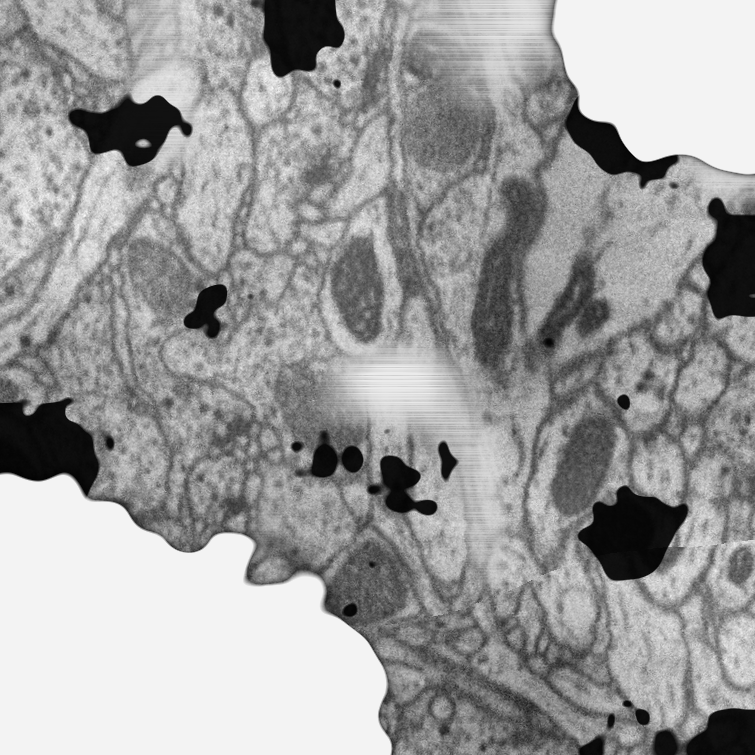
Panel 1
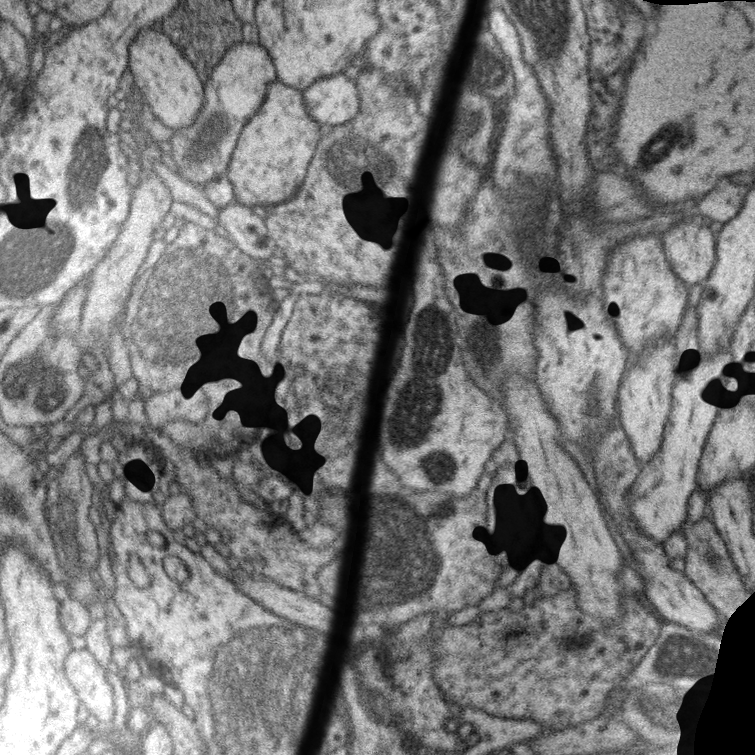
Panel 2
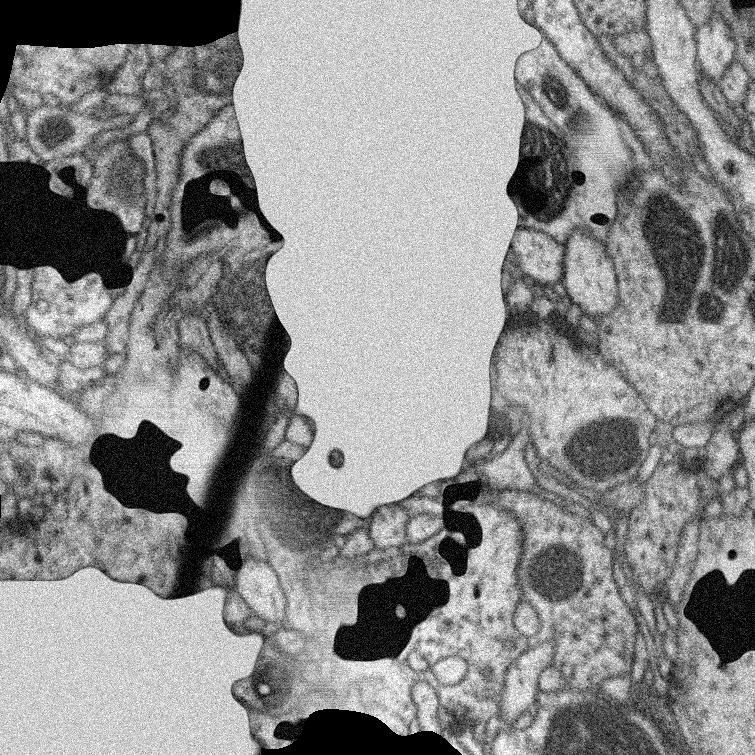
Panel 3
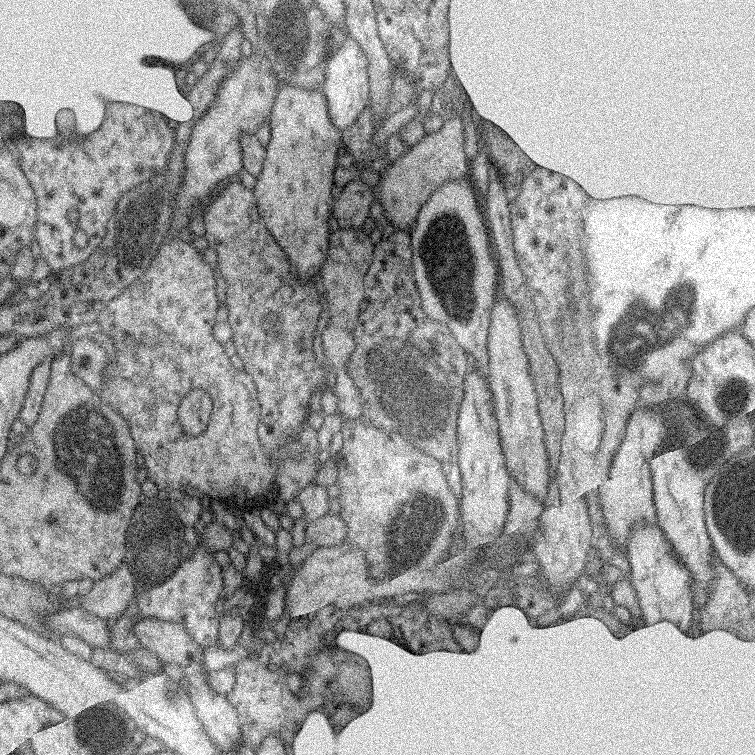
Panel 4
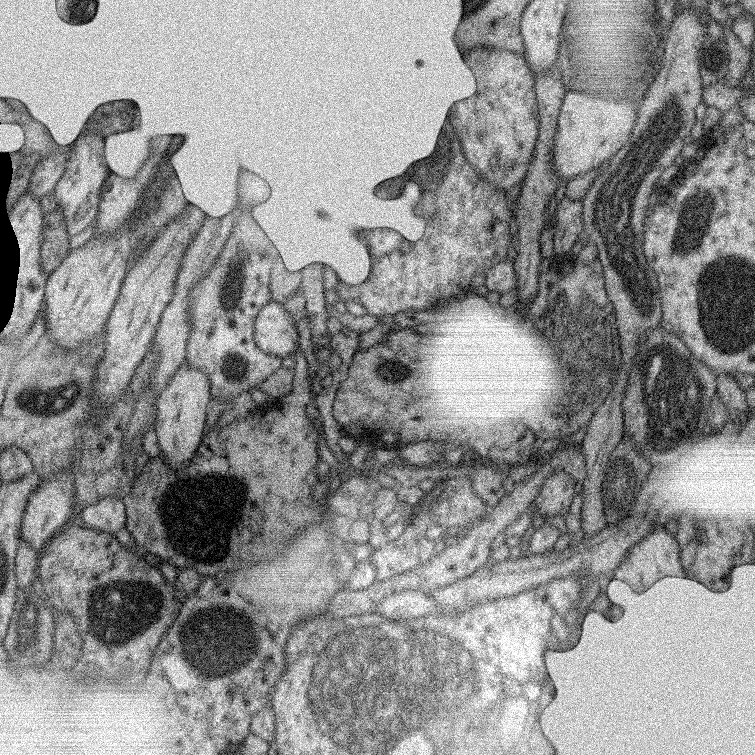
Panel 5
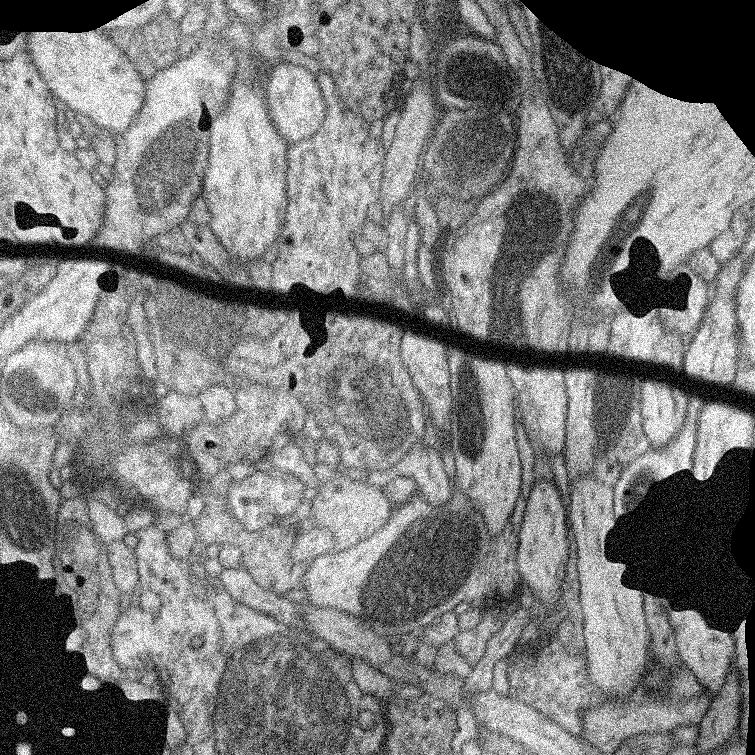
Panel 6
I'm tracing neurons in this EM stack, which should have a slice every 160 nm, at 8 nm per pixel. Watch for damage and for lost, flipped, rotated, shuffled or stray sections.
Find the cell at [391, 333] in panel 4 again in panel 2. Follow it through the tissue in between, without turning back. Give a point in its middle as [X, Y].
[356, 384]

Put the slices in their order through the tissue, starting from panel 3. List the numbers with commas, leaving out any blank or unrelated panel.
3, 5, 2, 6, 1, 4

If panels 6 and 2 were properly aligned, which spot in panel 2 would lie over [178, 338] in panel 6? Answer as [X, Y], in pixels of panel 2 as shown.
[161, 338]

